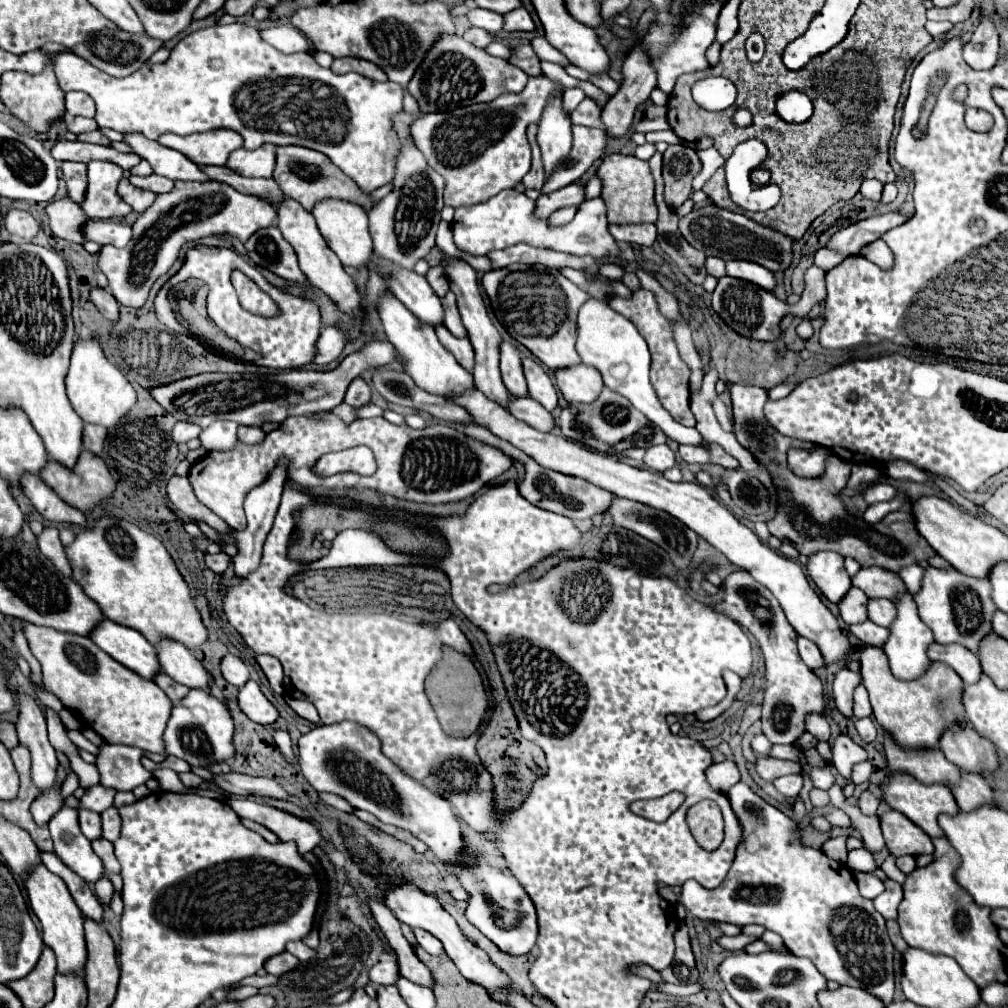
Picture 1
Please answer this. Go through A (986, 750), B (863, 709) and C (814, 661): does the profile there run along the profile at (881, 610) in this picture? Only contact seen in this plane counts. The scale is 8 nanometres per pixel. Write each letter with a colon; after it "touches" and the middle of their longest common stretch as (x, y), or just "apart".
A: apart
B: apart
C: apart

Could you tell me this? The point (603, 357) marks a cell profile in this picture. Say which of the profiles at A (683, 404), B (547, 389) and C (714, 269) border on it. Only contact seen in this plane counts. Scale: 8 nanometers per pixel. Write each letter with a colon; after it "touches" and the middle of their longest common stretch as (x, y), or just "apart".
A: touches (650, 366)
B: apart
C: apart

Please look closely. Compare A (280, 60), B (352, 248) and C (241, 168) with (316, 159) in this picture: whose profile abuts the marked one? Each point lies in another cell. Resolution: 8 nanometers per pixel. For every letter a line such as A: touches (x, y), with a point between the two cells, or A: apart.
A: touches (331, 160)
B: touches (340, 198)
C: touches (275, 161)

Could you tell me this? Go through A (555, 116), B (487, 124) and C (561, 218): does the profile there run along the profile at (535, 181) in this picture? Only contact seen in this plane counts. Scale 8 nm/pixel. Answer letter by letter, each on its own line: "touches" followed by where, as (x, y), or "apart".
A: touches (540, 151)
B: touches (530, 149)
C: apart

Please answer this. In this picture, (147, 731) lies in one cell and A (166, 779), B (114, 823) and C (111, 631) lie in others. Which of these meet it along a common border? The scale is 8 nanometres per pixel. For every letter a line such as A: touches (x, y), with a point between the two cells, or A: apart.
A: apart
B: apart
C: touches (117, 660)

